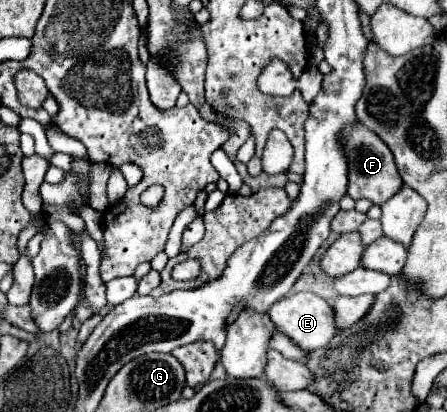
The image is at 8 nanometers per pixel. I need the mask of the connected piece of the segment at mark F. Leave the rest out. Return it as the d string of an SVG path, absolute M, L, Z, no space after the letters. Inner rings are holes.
M356 121L342 131L340 141L348 159L348 195L352 199L368 199L374 205L382 205L402 189L402 177L396 169L394 155L374 131Z

